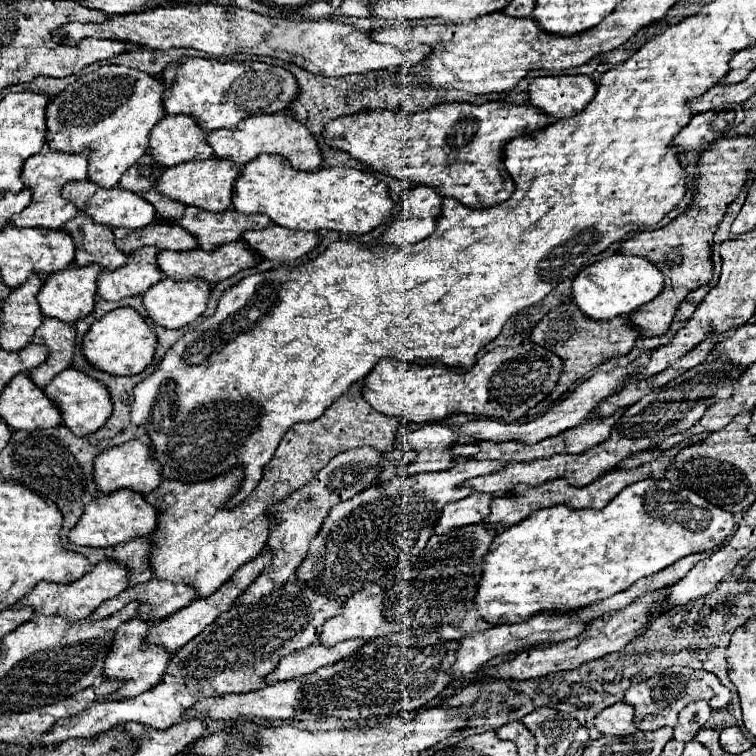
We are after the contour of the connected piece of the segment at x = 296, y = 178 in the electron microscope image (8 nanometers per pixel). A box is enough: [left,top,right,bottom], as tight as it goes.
[233,155,395,235]

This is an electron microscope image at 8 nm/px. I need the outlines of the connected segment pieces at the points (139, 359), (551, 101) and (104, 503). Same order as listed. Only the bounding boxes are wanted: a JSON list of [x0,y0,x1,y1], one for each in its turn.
[[81,307,157,375],[529,75,595,119],[67,489,159,549]]

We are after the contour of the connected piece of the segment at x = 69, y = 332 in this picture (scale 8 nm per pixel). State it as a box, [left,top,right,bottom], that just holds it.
[29,319,75,389]

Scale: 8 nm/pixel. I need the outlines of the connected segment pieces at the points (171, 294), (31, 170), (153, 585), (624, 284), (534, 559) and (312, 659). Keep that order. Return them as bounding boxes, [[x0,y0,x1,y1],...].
[[143,279,209,329],[11,151,87,229],[91,579,195,621],[571,255,663,321],[475,479,735,625],[267,639,365,683]]

